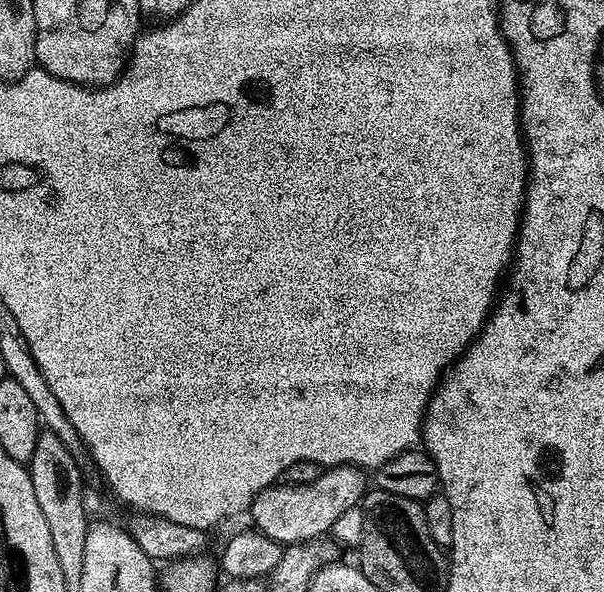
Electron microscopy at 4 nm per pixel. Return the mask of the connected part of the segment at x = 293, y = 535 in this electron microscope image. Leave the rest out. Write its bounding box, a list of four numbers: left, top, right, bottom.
[250,464,365,546]

